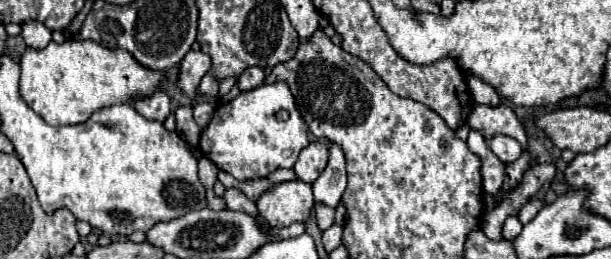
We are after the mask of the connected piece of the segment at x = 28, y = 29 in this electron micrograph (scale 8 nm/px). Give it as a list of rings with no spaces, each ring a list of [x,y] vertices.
[[[28,21],[28,23],[24,23],[22,25],[22,37],[24,37],[26,45],[34,47],[34,49],[42,49],[52,39],[50,29],[46,25],[42,25],[40,21]]]

